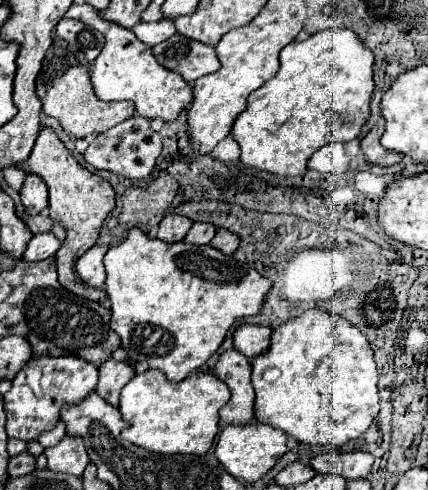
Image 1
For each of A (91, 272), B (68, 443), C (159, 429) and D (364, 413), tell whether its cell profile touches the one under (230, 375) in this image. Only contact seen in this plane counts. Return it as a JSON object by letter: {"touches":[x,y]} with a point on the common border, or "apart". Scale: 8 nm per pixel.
{"A":"apart","B":"apart","C":{"touches":[229,393]},"D":{"touches":[250,378]}}

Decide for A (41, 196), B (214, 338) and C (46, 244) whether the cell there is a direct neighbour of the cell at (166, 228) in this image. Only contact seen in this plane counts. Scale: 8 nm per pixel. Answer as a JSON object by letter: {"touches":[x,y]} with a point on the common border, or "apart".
{"A":"apart","B":{"touches":[168,241]},"C":"apart"}

